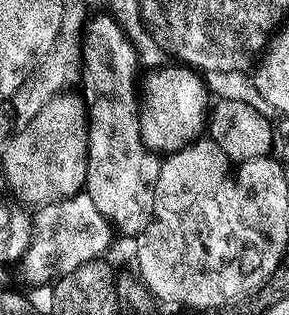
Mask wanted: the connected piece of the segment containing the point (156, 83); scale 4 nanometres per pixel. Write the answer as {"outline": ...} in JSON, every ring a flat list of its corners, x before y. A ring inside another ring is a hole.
{"outline":[[171,65,154,68,145,85,143,81,143,104,139,109,141,134,146,147,158,155,177,153,198,140,206,128,206,117,211,109,211,93,201,82,202,74,189,67]]}

